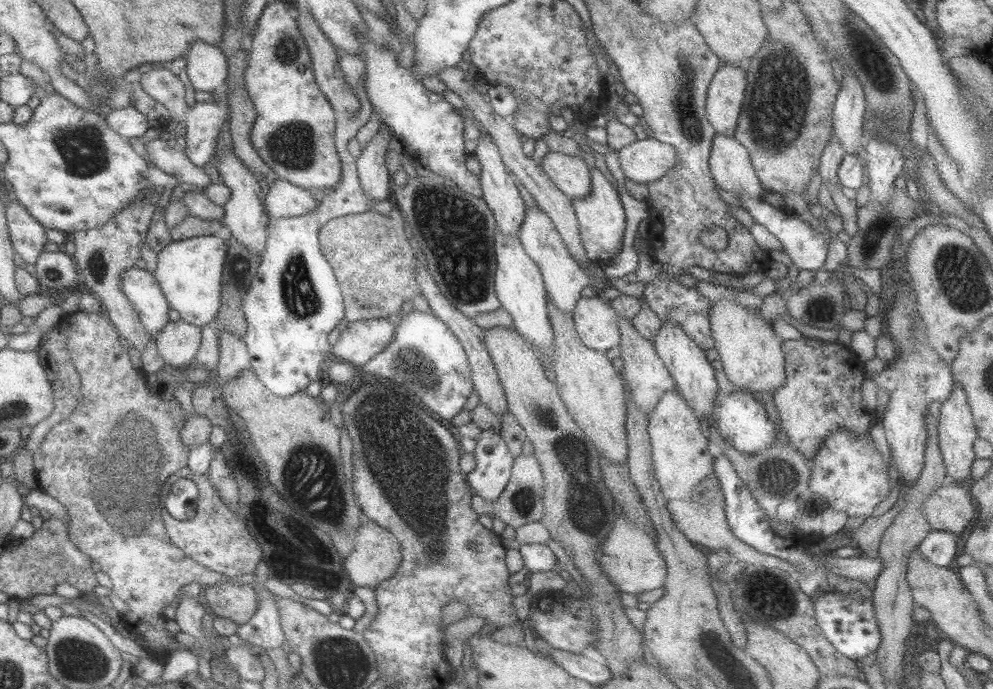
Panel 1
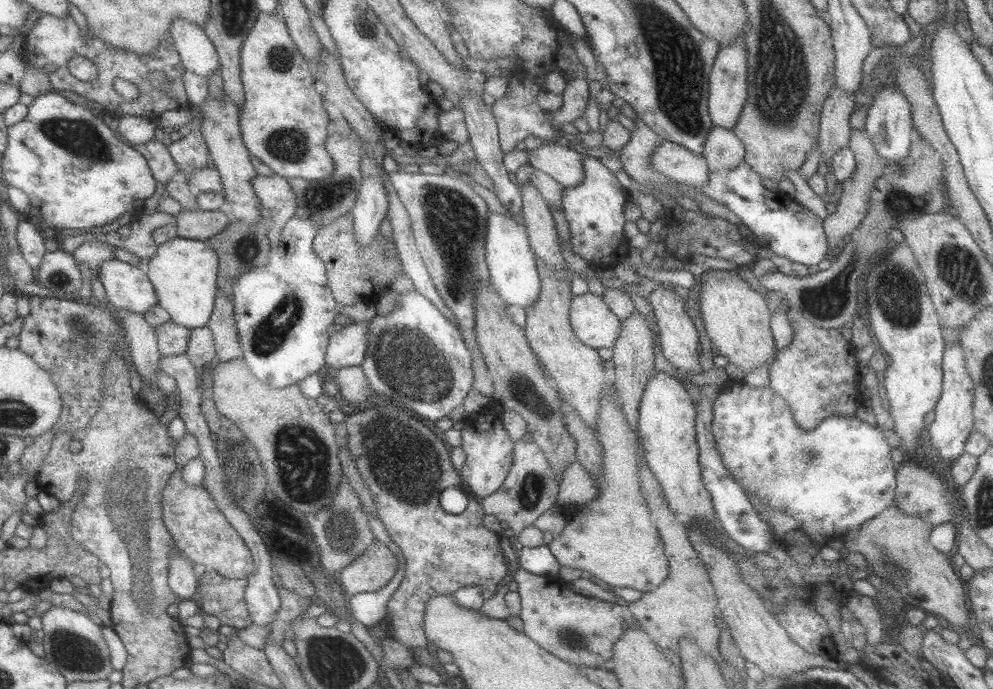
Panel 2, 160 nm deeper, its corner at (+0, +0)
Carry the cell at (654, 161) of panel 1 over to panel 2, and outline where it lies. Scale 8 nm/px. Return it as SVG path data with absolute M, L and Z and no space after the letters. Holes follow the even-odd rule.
M664 140L654 149L650 166L664 178L693 187L704 186L711 172L703 156L675 142Z

